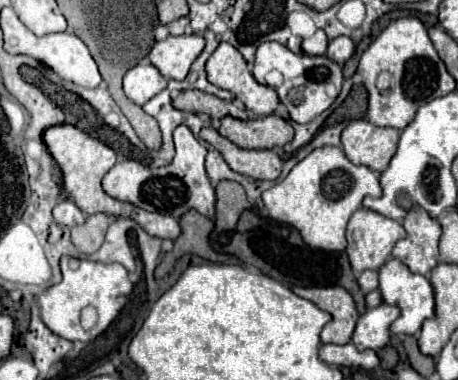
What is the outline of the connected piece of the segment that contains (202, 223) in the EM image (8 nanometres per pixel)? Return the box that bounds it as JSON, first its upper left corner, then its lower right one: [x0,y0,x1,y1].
[172,210,228,262]

